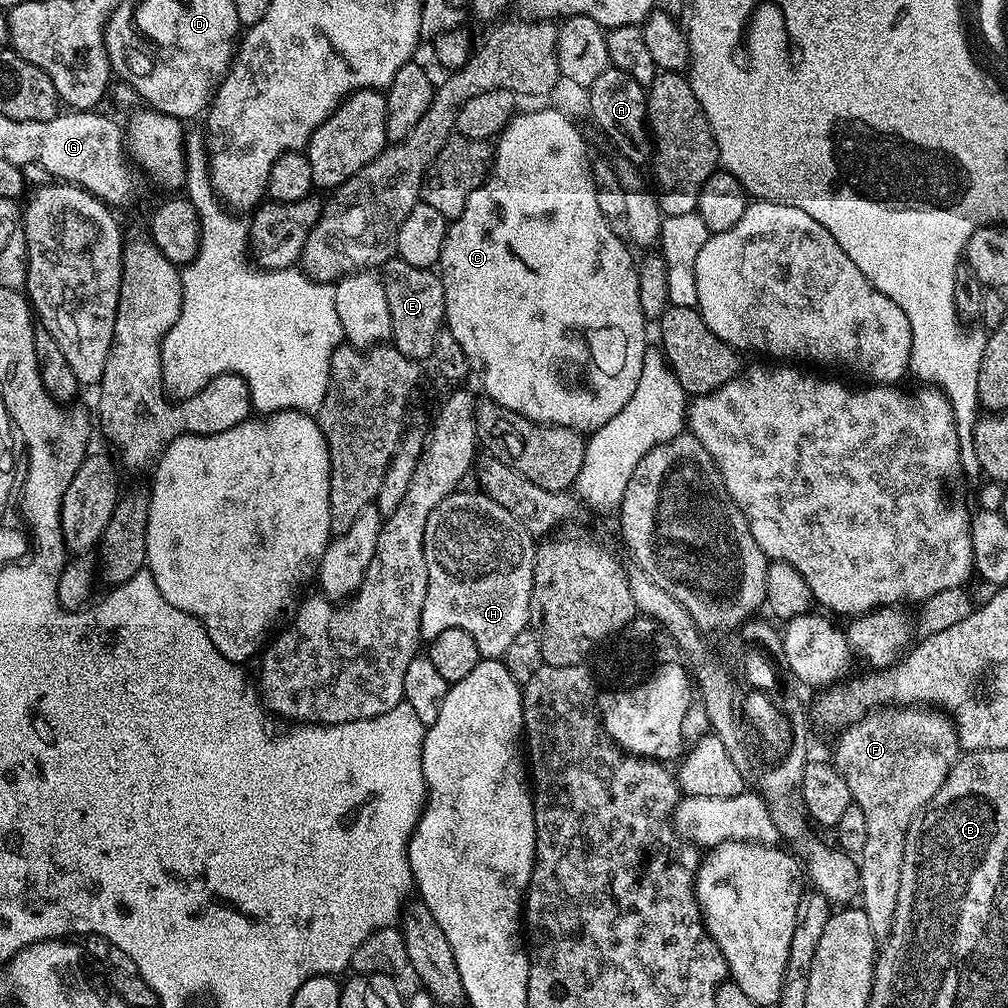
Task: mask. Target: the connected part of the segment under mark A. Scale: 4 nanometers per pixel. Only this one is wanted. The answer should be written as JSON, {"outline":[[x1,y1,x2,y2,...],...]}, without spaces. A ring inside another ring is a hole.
{"outline":[[609,66,594,78,588,87,588,112,592,120,608,135,608,140,620,151,625,160,632,161,637,166,651,161,654,156,654,141,652,127,648,124,648,93,645,85,630,78,628,72]]}

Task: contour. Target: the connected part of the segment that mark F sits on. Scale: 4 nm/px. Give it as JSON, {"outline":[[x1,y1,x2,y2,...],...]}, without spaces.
{"outline":[[880,706,861,716,855,724,849,724,837,736,840,737,836,740,836,749,833,750,832,756,830,755,831,763,835,764,836,769,842,774,842,778,846,778,846,786,850,786,852,803,862,810,862,814,866,814,866,846,862,846,862,850,858,853,858,904,863,908,866,918,870,922,870,930,874,930,877,941,883,942,894,922,894,909,898,907,898,881,902,878,902,854,906,850,906,830,910,830,910,822,928,805,930,798,934,798,934,794,938,794,938,786,942,786,942,782,946,782,950,770,960,759,962,755,960,739,952,717,935,706]]}

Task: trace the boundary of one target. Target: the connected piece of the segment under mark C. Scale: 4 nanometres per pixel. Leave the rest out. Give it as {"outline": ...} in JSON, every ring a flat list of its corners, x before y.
{"outline":[[545,107,537,112,521,111,512,117,495,141,492,167,486,183,474,190,470,198,466,198,462,214,448,225,446,242,442,246,438,265,446,298,444,318,446,329,465,351,471,371,476,376,480,375,480,384,484,387,483,395,487,399,514,414,522,414,527,420,539,424,557,424,581,434,591,434,606,426,606,422,610,422,610,418,614,418,614,414,618,414,618,410,622,410,622,406,630,402,630,394,634,394,638,386,638,374,642,374,646,351,646,319,639,302,639,271,637,261,632,261,633,249,626,243,625,237,610,230,610,222,606,222,602,209,598,207,590,155,588,156,588,148,584,145,584,136,559,109]]}

